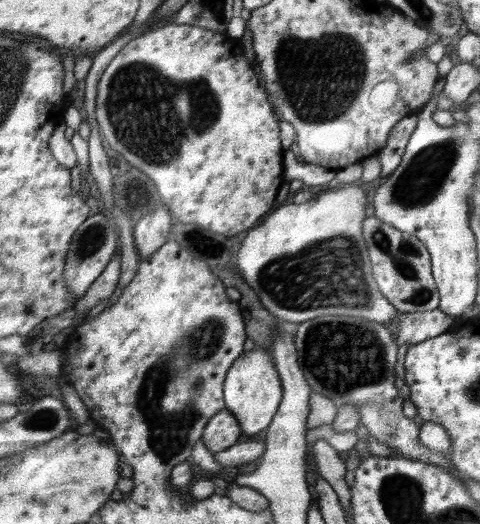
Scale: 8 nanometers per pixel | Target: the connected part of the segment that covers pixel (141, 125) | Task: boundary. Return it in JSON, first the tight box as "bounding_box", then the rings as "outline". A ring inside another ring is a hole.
{"bounding_box":[96,23,284,237],"outline":[[[170,23],[140,37],[132,38],[132,41],[120,49],[101,73],[96,92],[96,121],[98,121],[101,136],[106,140],[107,149],[117,152],[118,156],[124,157],[128,163],[142,170],[152,179],[162,201],[170,207],[174,217],[178,217],[182,223],[196,223],[224,237],[243,236],[250,228],[254,228],[260,217],[265,217],[271,211],[278,190],[284,183],[284,150],[280,141],[278,115],[262,85],[262,77],[248,63],[241,41],[224,34],[200,27]]]}

